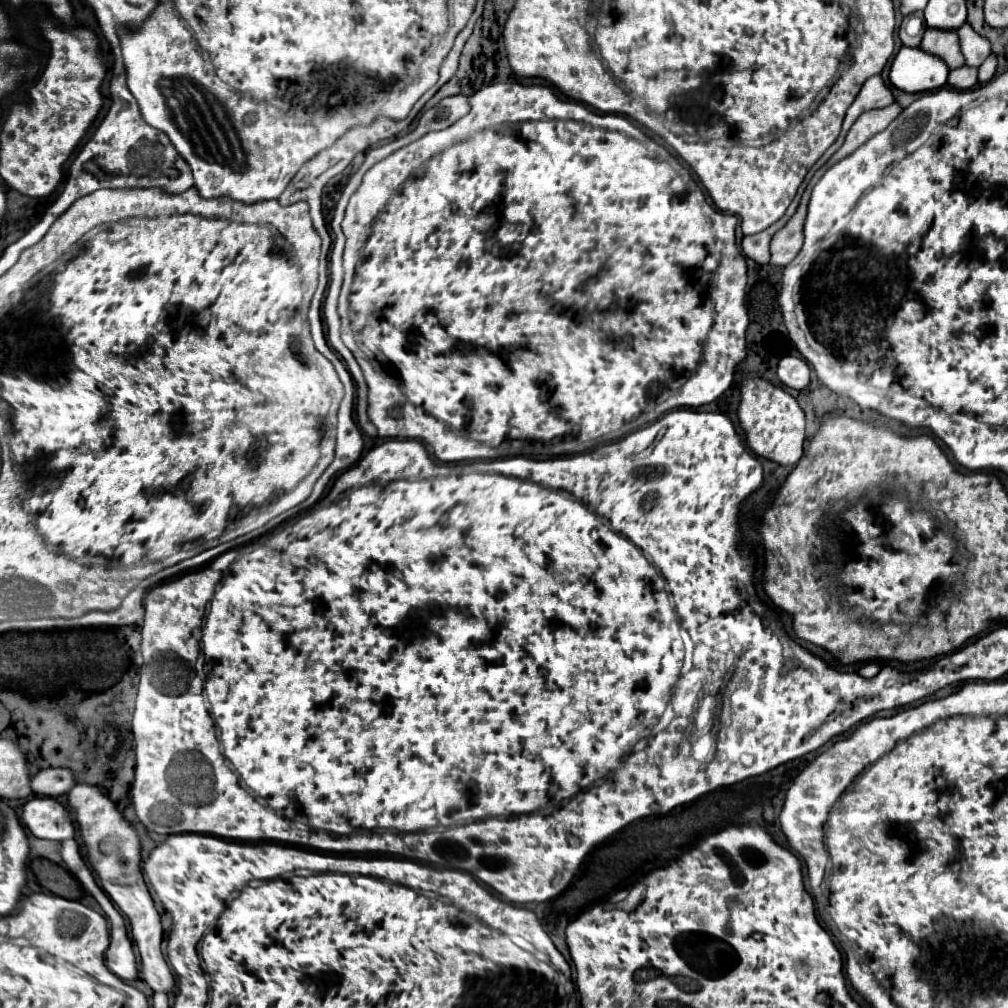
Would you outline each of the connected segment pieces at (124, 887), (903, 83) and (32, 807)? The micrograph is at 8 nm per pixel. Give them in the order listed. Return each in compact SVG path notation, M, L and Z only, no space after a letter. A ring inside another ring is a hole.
M74 785L68 791L68 809L70 809L70 813L76 821L78 833L82 837L82 845L84 845L88 863L100 877L102 889L120 907L120 911L130 919L132 937L136 941L136 947L140 951L140 961L142 961L140 977L154 991L170 993L174 987L174 975L162 955L162 949L160 949L160 945L162 945L160 913L154 907L154 901L150 897L150 891L148 891L142 871L140 871L138 833L126 823L126 819L116 809L116 805L92 785Z
M902 47L890 67L890 83L906 93L922 93L946 85L948 67L922 49Z
M32 797L26 801L20 819L22 825L38 839L64 841L76 833L70 813L50 797Z

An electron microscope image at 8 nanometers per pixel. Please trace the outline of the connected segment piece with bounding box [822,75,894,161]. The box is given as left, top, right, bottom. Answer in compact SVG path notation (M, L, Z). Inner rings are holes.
M880 75L870 77L870 79L862 85L862 89L860 89L860 93L856 95L854 103L848 107L846 117L844 117L844 123L842 123L842 131L840 131L840 135L838 135L838 139L836 139L836 143L834 143L834 145L824 153L822 161L824 161L824 159L828 159L828 157L830 157L830 155L832 155L832 153L842 145L844 135L848 133L848 129L852 127L852 123L860 117L860 113L870 111L870 109L882 109L882 107L892 105L892 103L894 103L892 91L884 85L884 81L880 79Z

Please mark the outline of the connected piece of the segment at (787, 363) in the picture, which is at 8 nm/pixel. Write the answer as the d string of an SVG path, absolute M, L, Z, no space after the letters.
M784 355L778 363L778 379L792 389L804 389L810 381L810 367L800 357Z

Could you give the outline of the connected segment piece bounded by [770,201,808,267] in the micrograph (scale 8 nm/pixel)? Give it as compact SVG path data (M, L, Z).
M802 201L798 211L794 213L794 217L772 237L772 243L770 243L770 265L784 267L800 251L802 241L804 241L802 227L804 227L804 219L806 219L806 205L808 205L808 201Z

